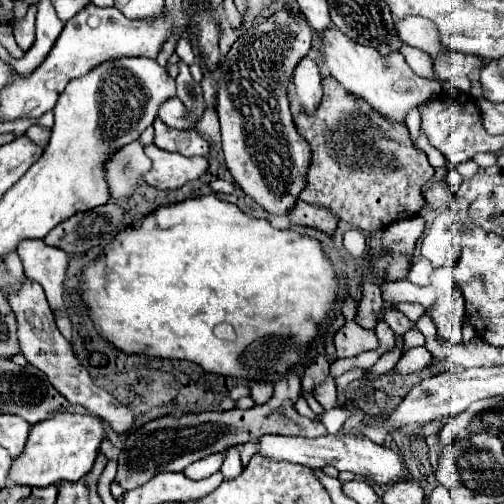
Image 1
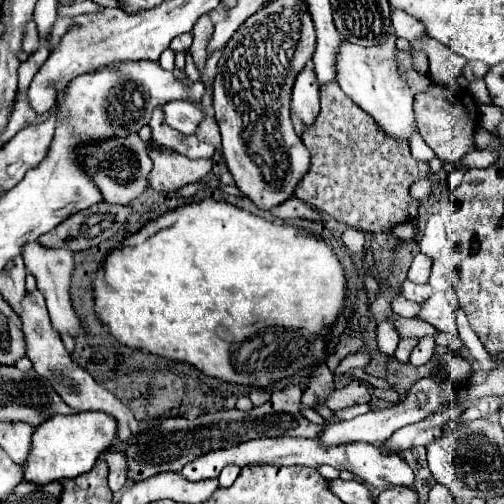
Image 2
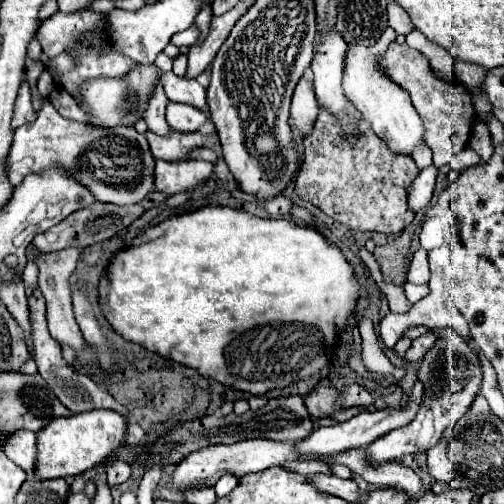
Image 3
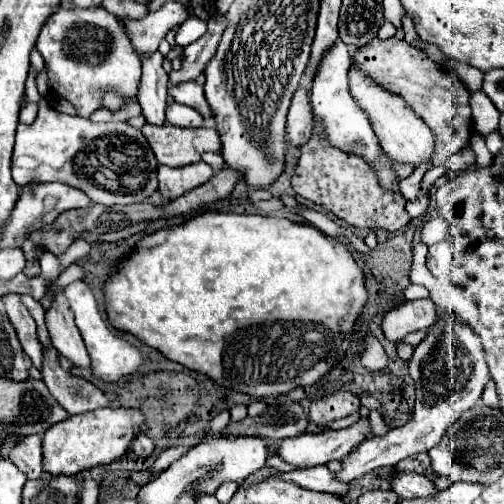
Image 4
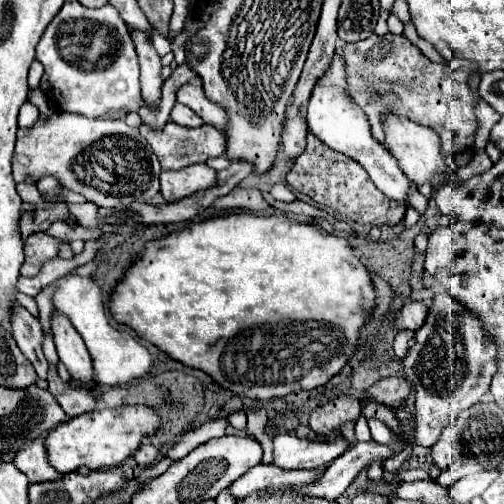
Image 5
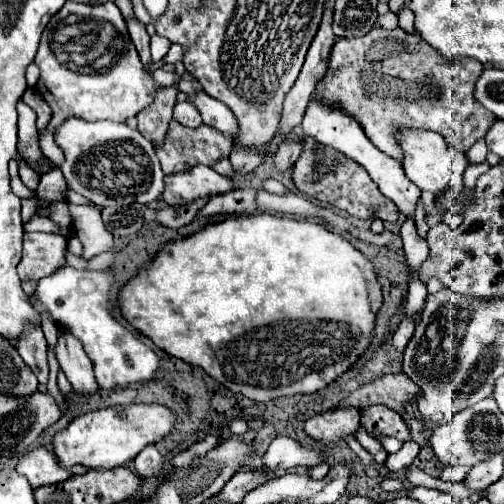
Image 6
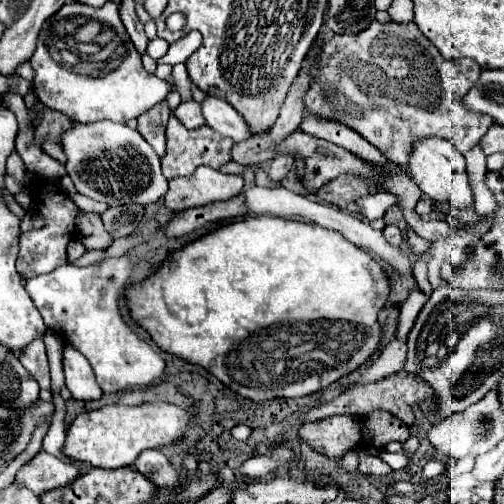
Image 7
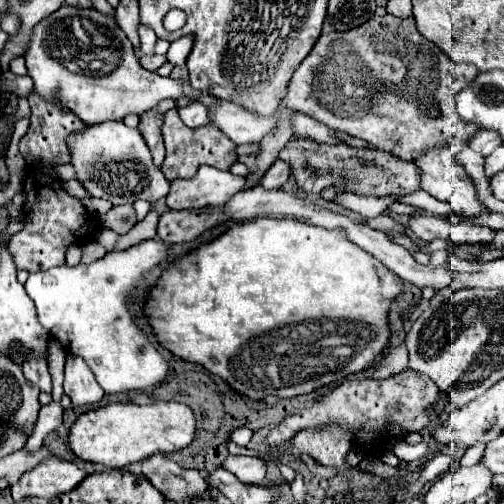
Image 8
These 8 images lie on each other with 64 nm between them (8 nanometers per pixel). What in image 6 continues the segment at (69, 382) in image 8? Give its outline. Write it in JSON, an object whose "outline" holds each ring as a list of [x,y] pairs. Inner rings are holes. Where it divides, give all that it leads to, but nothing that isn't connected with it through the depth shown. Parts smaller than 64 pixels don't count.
{"outline":[[[58,326],[56,358],[76,392],[94,394],[98,390],[98,384],[94,380],[92,362],[88,354],[84,352],[82,342],[76,336],[72,336],[72,332],[68,332],[64,326]]]}

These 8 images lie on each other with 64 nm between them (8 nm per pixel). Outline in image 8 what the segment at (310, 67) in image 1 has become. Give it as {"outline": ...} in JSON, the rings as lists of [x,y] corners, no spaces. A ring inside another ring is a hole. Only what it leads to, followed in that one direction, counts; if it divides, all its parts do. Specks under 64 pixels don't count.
{"outline":[[[276,160],[270,168],[268,168],[268,174],[264,174],[262,178],[262,186],[268,188],[268,190],[274,190],[274,188],[280,188],[290,176],[290,164],[284,162],[284,160]]]}

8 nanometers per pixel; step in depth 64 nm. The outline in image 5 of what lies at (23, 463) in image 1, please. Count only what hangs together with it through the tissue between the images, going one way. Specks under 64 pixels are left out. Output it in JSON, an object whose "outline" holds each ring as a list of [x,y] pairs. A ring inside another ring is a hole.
{"outline":[[[118,406],[100,408],[96,412],[86,412],[74,416],[72,420],[56,426],[46,438],[48,462],[60,474],[76,472],[80,466],[98,470],[102,466],[120,466],[130,454],[136,452],[140,440],[154,434],[160,428],[160,416],[156,410],[146,406]]]}

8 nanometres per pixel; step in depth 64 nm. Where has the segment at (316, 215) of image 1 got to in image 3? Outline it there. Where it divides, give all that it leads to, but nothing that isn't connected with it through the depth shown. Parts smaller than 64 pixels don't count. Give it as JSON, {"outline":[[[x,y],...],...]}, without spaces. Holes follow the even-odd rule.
{"outline":[[[278,196],[278,198],[270,200],[270,202],[264,202],[264,210],[266,210],[270,216],[274,216],[274,218],[290,216],[292,206],[294,206],[294,202],[292,202],[290,198],[286,198],[286,196]]]}

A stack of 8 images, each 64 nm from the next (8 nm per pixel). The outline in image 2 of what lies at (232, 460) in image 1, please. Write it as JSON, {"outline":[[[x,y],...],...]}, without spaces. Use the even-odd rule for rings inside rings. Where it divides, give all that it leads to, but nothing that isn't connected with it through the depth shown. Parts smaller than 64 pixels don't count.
{"outline":[[[228,464],[228,466],[220,472],[220,476],[218,476],[220,488],[228,488],[230,484],[234,484],[234,480],[238,478],[238,474],[240,474],[240,468],[238,468],[236,464]]]}

